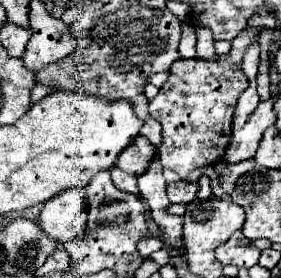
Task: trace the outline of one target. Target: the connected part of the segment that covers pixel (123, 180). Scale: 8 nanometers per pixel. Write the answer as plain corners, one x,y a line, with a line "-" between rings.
111,168
111,178
115,182
115,186
123,188
125,192
131,192
131,194
137,194
139,188
137,188
137,176
131,176
131,172
123,172
121,168

